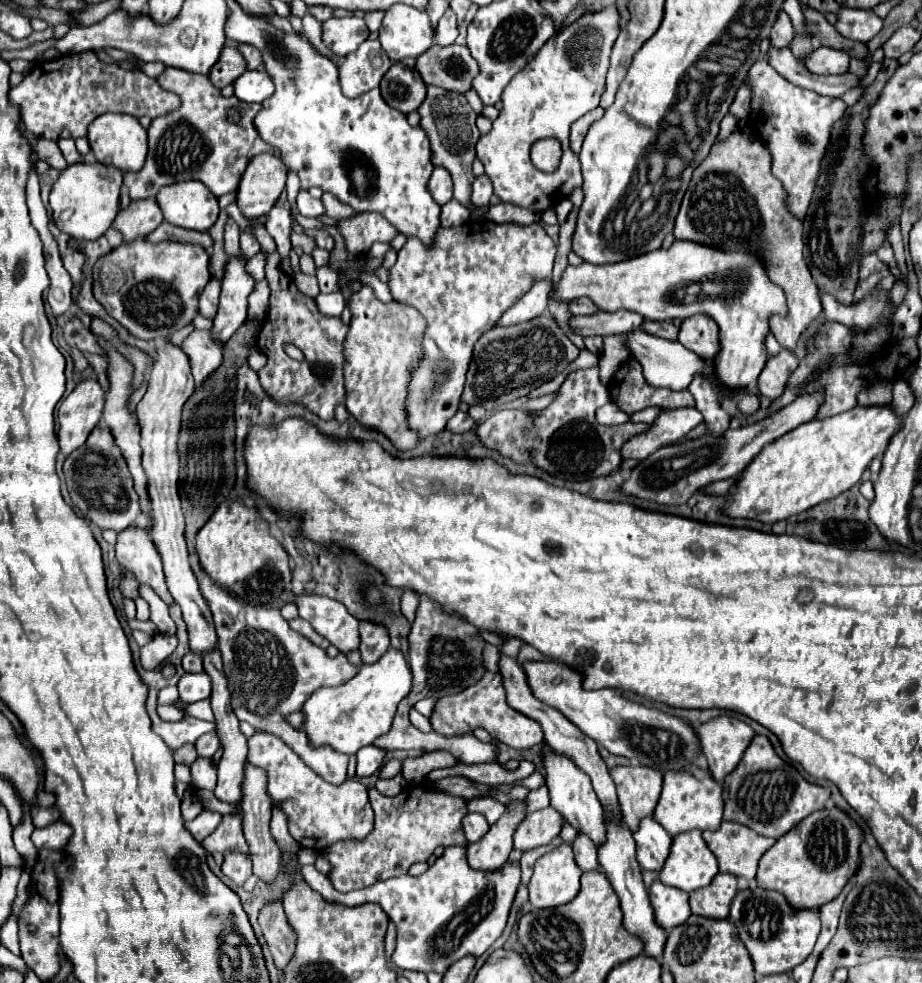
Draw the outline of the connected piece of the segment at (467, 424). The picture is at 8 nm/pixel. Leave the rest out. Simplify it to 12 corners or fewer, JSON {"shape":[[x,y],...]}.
{"shape":[[458,411],[446,425],[450,433],[466,433],[474,427],[468,413]]}

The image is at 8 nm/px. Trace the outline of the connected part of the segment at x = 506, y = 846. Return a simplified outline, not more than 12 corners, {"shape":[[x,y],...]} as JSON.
{"shape":[[508,803],[486,837],[466,849],[468,865],[500,869],[512,851],[512,835],[524,803]]}

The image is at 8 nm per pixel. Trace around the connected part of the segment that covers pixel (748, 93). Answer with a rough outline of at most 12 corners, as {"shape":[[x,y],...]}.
{"shape":[[748,83],[738,89],[730,113],[746,119],[750,113],[752,89]]}

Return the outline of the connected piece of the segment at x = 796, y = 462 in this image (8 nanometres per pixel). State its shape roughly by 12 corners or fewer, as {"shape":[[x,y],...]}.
{"shape":[[858,405],[766,445],[722,511],[776,523],[834,499],[902,419]]}

